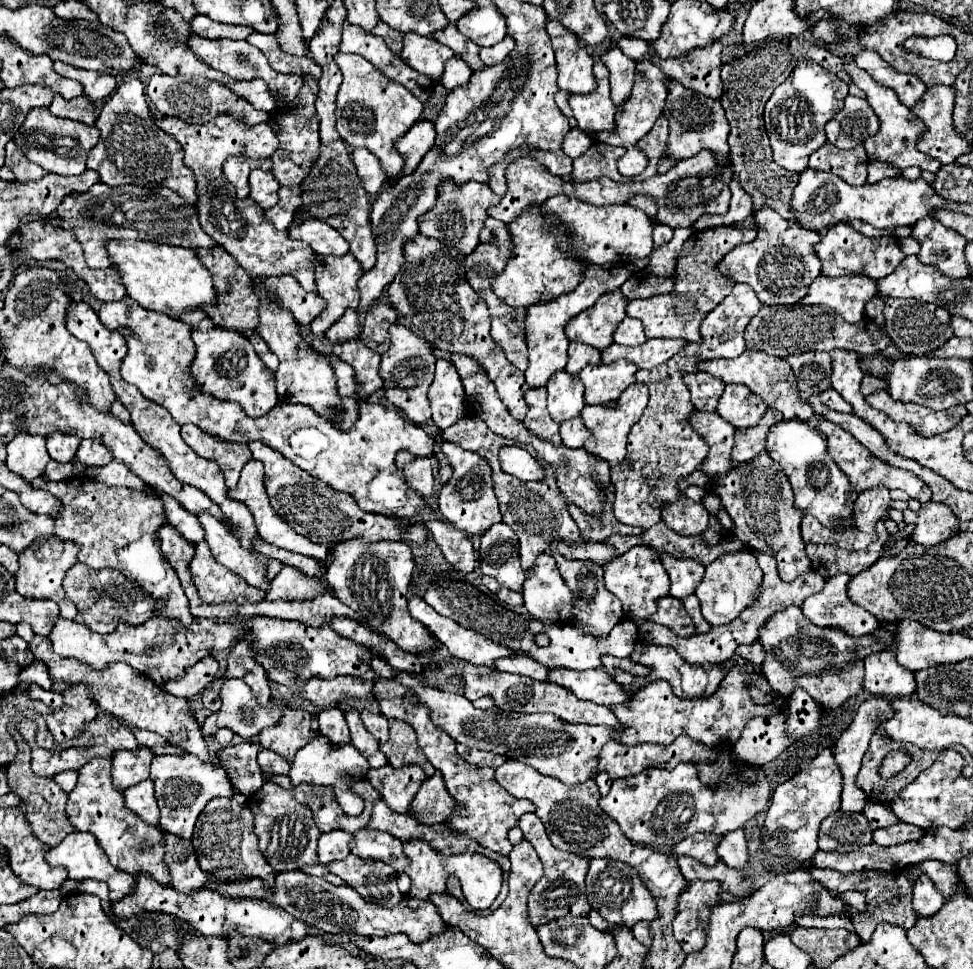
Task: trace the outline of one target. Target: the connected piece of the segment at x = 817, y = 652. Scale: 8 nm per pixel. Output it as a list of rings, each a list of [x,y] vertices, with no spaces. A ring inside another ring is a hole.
[[[787,607],[773,613],[759,629],[759,641],[767,651],[763,661],[763,673],[767,683],[779,693],[793,693],[795,687],[803,687],[821,707],[837,709],[847,699],[857,695],[863,687],[863,663],[855,657],[857,647],[869,647],[875,637],[891,643],[891,633],[877,629],[873,635],[851,637],[839,629],[815,627],[801,611],[801,607]]]

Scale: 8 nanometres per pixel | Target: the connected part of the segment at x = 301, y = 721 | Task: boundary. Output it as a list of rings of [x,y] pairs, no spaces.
[[[285,707],[281,723],[263,729],[259,735],[259,743],[261,747],[267,747],[285,757],[287,763],[293,763],[295,753],[307,743],[311,743],[317,735],[319,735],[317,715],[305,709]]]

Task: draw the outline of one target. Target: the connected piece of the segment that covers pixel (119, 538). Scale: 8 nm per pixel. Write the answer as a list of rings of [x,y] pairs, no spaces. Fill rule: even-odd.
[[[41,475],[31,481],[31,487],[49,491],[61,501],[57,515],[57,537],[71,539],[79,545],[79,563],[85,563],[91,569],[119,569],[125,573],[125,577],[137,581],[145,593],[157,601],[155,615],[173,615],[185,625],[195,621],[189,613],[189,601],[179,577],[161,553],[157,531],[167,523],[167,519],[163,501],[155,493],[133,491],[129,487],[107,487],[105,483],[95,483],[85,475],[73,475],[57,483]]]

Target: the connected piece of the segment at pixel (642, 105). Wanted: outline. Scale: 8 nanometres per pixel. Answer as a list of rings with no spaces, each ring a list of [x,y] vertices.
[[[641,61],[641,65],[637,65],[635,71],[635,85],[633,85],[633,93],[631,99],[625,101],[623,111],[617,111],[615,115],[615,131],[601,131],[595,135],[597,141],[607,143],[607,145],[637,145],[637,141],[653,127],[653,121],[661,115],[663,105],[665,105],[665,97],[667,97],[667,89],[665,89],[665,75],[661,73],[661,69],[657,69],[651,61]]]

